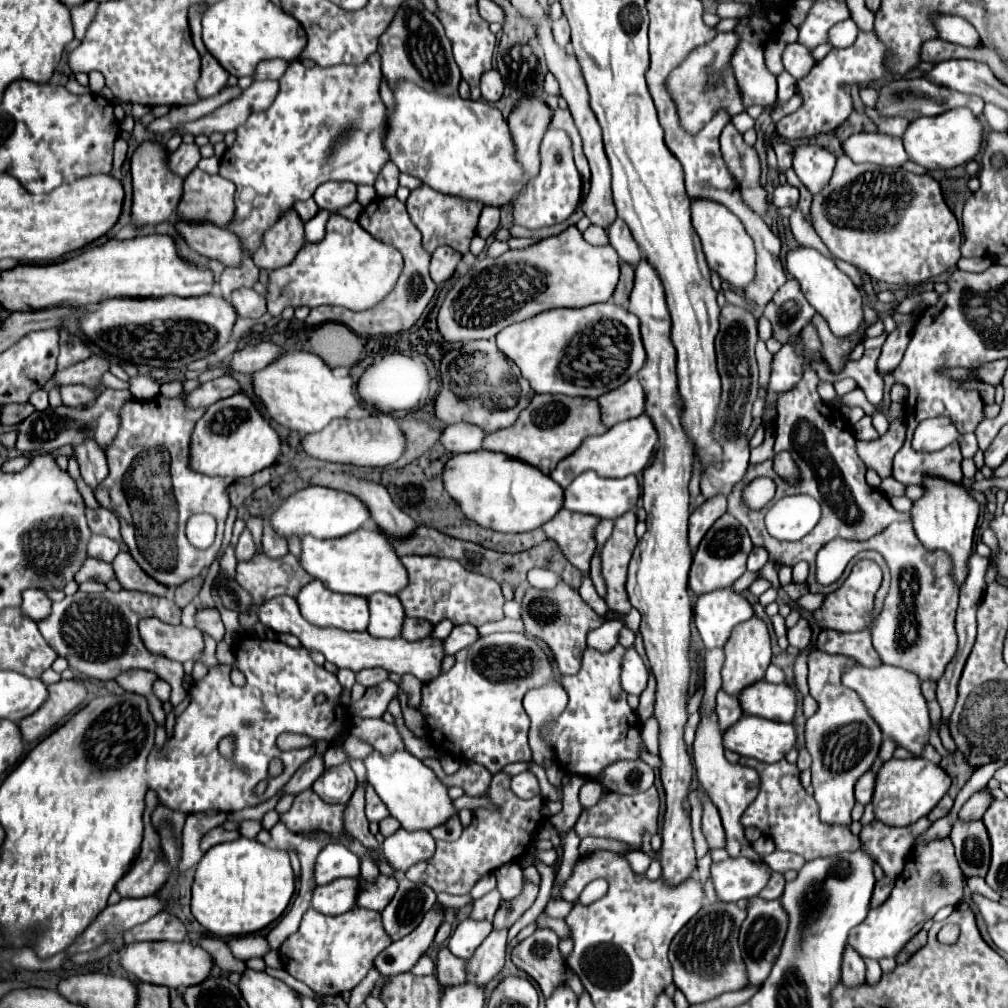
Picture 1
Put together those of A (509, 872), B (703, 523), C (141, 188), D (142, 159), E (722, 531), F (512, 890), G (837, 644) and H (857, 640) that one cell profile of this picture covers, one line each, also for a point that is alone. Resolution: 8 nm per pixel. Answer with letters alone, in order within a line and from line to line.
A F
B
C D
E
G H

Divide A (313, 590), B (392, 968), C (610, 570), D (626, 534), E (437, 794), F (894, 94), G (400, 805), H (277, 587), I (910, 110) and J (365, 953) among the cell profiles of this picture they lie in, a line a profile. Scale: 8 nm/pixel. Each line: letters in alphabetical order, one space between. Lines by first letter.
A
B
C D
E G
F I
H
J

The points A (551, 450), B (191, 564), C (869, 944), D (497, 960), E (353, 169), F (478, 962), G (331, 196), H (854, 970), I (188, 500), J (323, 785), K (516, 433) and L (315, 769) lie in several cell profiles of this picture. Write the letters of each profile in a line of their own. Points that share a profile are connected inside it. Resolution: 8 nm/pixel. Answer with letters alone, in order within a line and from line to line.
A K
B I
C
D F
E
G
H
J
L

